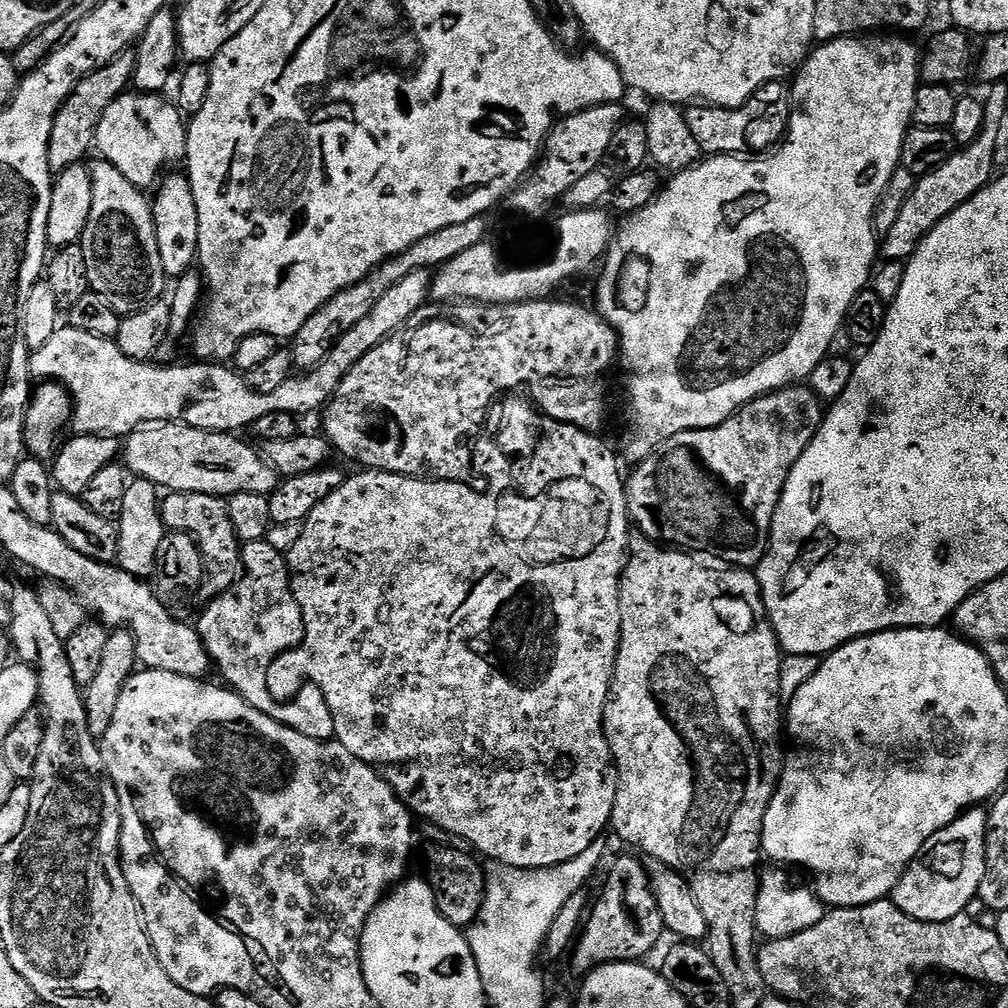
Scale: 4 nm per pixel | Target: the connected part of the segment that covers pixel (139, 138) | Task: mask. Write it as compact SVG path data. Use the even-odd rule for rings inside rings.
M129 90L110 102L102 122L98 122L95 151L141 190L155 189L165 175L164 167L179 160L181 163L188 154L188 124L179 107L164 98L160 94Z

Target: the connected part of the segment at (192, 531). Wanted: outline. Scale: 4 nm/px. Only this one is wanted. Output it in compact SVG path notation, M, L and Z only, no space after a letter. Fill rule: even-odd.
M168 492L163 497L160 513L164 519L165 529L185 532L196 539L204 556L204 574L209 593L225 592L231 584L235 584L236 577L241 571L242 541L234 530L234 522L230 522L230 510L225 497L193 492Z

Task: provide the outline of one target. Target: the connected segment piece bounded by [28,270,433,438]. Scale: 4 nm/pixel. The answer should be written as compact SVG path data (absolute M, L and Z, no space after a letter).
M414 270L414 274L406 274L406 278L402 278L402 282L398 282L398 286L391 288L391 290L379 300L378 306L374 306L374 310L370 310L370 314L366 314L366 318L362 318L350 330L346 330L346 334L342 334L342 338L336 343L334 350L330 350L330 354L326 354L326 358L317 368L305 371L303 374L293 374L289 380L282 382L281 388L272 391L271 394L258 394L248 385L247 379L245 379L241 373L233 370L231 367L225 366L223 363L191 362L192 364L172 364L169 368L163 368L162 365L156 364L157 362L145 362L142 360L135 360L134 358L126 358L126 354L122 354L122 350L116 345L115 339L95 336L94 334L86 334L86 330L78 330L71 326L57 327L56 332L50 334L46 346L35 349L35 351L29 355L28 371L37 381L63 384L64 387L71 392L74 401L71 427L74 429L75 435L78 436L114 436L117 438L124 438L127 437L129 432L135 432L138 428L145 427L149 424L159 424L165 420L175 420L179 423L189 424L195 428L210 430L211 432L230 432L236 434L241 431L239 428L251 429L258 422L258 418L262 418L266 414L274 414L278 410L288 412L291 416L297 418L303 417L303 412L317 411L316 413L319 413L338 390L342 378L346 378L346 374L350 374L350 370L354 370L354 366L358 362L362 362L362 358L366 358L366 354L370 354L370 350L374 350L374 346L378 346L383 340L394 335L398 329L403 328L414 313L429 303L432 290L432 277L433 273L429 270Z

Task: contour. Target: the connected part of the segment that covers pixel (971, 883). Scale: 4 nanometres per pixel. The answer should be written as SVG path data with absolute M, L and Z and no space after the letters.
M973 806L955 820L950 826L938 830L922 846L920 855L911 860L902 878L897 882L896 888L890 897L893 904L910 918L918 918L922 922L946 922L955 916L965 915L971 900L975 901L980 894L980 883L986 874L986 846L988 845L988 817L989 813L983 807Z

